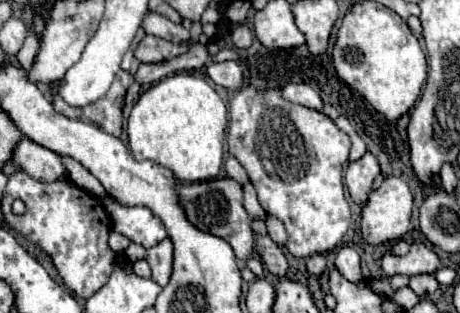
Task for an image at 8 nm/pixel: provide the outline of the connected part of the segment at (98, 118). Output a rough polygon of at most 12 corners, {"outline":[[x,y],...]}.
{"outline":[[118,71],[108,95],[70,107],[50,83],[52,105],[70,119],[94,123],[118,137],[122,97],[134,77]]}

